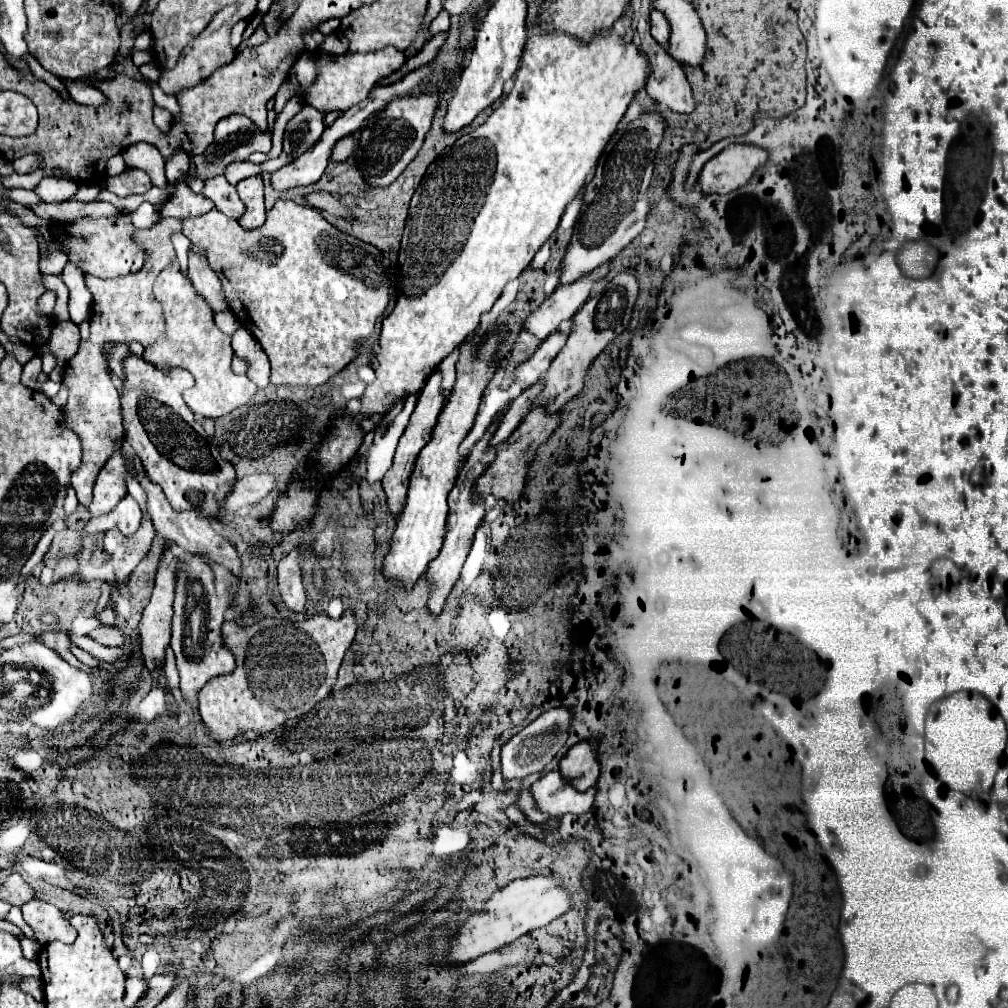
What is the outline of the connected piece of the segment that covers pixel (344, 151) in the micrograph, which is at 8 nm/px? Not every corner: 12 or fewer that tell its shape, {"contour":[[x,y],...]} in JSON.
{"contour":[[352,136],[340,138],[330,160],[344,162],[354,152]]}

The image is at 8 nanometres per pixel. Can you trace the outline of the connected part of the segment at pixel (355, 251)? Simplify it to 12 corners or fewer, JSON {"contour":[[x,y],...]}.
{"contour":[[278,200],[182,220],[272,384],[320,386],[392,294],[378,248]]}

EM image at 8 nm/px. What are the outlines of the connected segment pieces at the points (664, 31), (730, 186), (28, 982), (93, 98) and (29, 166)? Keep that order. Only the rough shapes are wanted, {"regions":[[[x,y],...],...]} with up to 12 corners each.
{"regions":[[[658,10],[650,12],[652,36],[662,44],[670,38],[670,24]],[[732,144],[704,164],[704,196],[748,184],[768,158],[756,146]],[[28,977],[20,989],[36,1001],[44,1001],[41,978]],[[60,80],[70,98],[86,104],[100,106],[106,102],[102,92],[86,86],[80,80]],[[32,154],[12,162],[18,174],[30,174],[38,168],[40,158]]]}

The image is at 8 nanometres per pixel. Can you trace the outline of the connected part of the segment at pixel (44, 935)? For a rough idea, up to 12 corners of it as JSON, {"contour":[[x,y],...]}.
{"contour":[[48,902],[22,906],[26,924],[42,946],[76,940],[66,914]]}

